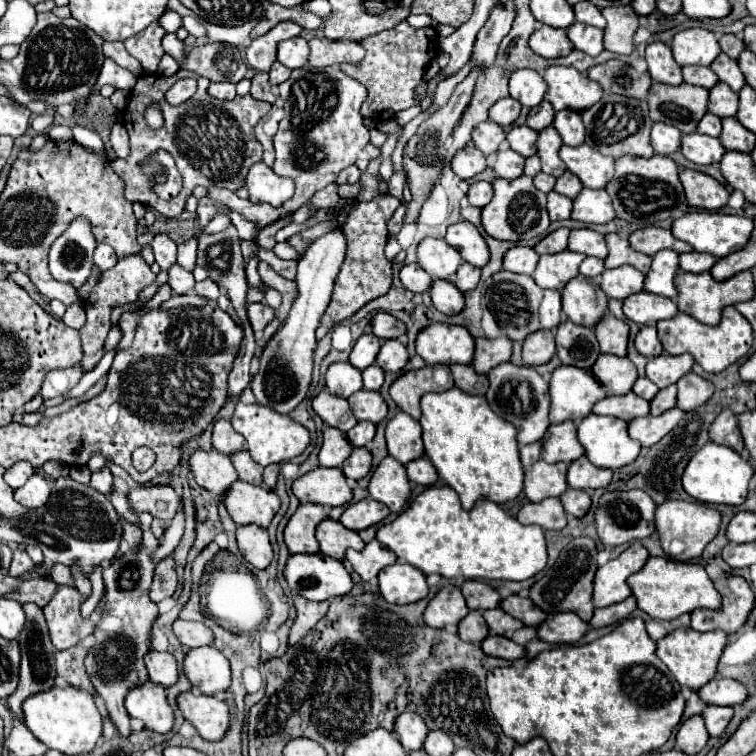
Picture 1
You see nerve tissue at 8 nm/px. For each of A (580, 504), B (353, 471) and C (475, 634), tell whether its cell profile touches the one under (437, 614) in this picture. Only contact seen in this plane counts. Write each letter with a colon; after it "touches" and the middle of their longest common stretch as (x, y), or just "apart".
A: apart
B: apart
C: touches (463, 618)

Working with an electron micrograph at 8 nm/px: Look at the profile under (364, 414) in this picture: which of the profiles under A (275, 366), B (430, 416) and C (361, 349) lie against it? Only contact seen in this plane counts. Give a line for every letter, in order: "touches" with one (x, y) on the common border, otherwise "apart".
A: apart
B: apart
C: apart

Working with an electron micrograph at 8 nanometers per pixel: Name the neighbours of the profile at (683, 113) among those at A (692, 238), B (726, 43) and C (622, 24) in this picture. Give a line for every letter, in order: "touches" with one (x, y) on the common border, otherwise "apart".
A: apart
B: apart
C: apart

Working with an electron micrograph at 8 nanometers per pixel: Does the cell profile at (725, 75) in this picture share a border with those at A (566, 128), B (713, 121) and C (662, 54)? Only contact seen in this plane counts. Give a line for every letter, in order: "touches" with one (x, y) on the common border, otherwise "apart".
A: apart
B: apart
C: apart

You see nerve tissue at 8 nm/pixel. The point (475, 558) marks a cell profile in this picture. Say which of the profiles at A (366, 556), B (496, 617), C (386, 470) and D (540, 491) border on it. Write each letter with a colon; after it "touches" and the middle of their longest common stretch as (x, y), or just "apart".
A: touches (387, 548)
B: apart
C: touches (404, 507)
D: apart

